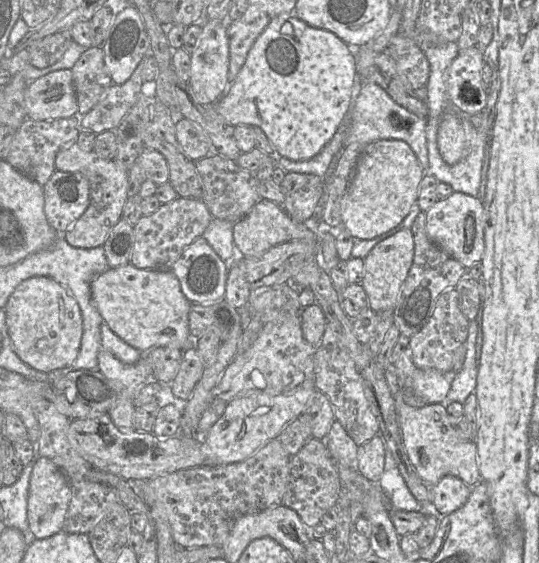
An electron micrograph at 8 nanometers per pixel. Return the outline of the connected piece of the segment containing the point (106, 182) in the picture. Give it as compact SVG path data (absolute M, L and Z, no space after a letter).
M77 143L60 150L55 158L55 169L63 172L79 172L89 181L89 205L85 212L61 234L74 248L91 249L103 246L111 229L122 218L127 200L128 170L115 160L106 160L94 151L85 152Z

